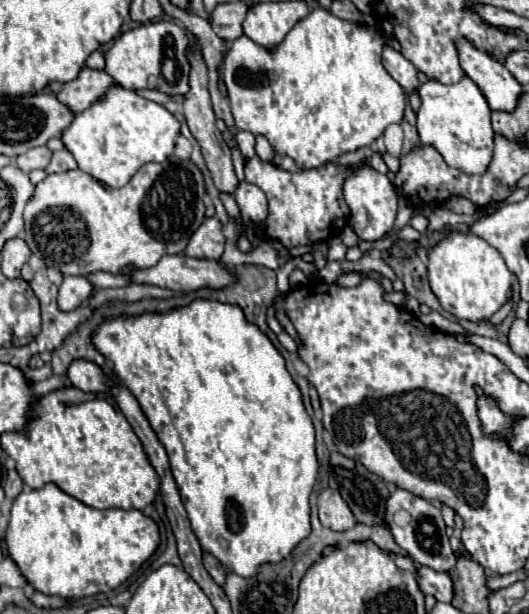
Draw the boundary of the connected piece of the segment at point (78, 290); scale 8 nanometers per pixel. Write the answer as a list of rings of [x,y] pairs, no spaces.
[[[67,276],[59,288],[59,308],[73,310],[95,294],[97,294],[97,288],[95,284],[89,282],[87,276]]]

